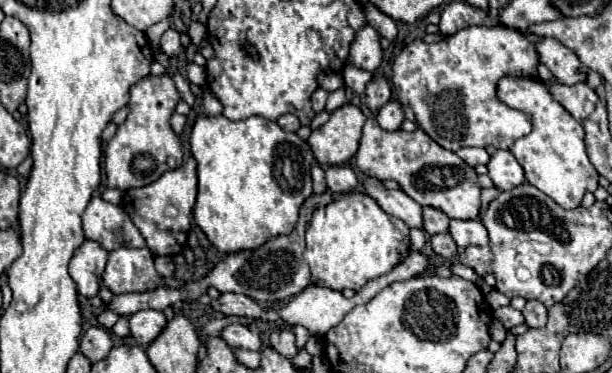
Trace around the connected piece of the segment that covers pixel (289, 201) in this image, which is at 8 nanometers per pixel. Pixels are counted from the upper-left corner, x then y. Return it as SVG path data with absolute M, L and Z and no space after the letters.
M201 116L191 130L191 154L197 160L199 192L193 208L195 224L203 230L207 240L223 254L251 250L267 240L289 234L299 218L301 204L313 194L311 190L311 162L313 152L297 134L283 132L275 122L251 116L247 120L231 122L225 116Z

